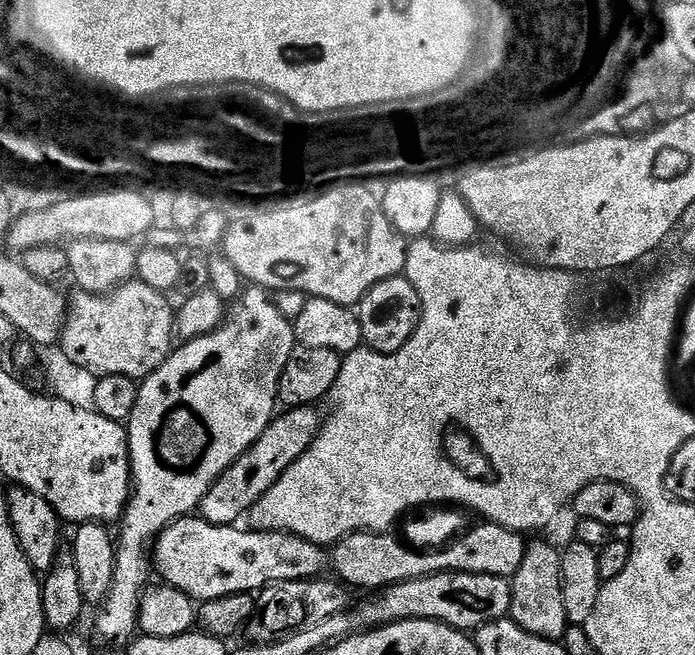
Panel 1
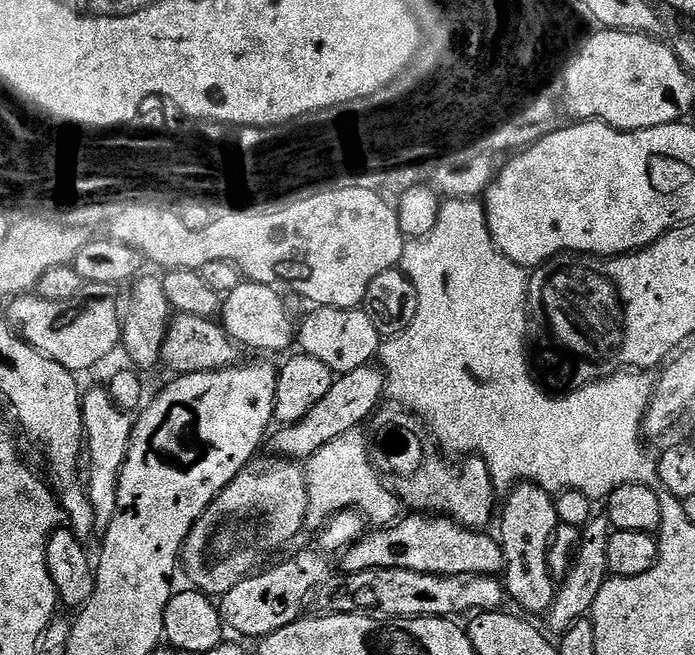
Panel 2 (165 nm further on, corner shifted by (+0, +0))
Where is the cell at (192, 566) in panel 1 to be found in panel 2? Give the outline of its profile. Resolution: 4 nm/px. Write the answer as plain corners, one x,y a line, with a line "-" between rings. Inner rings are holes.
424,514
409,515
409,520
401,524
380,526
360,537
355,544
349,544
342,553
345,573
361,572
371,568
397,568
398,570
414,570
422,574
435,576
494,576
499,577
504,570
504,555
500,549
500,541
495,535
487,536
484,530
466,528
451,518
431,518

